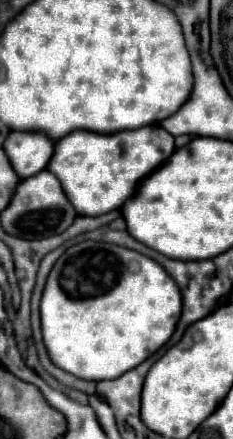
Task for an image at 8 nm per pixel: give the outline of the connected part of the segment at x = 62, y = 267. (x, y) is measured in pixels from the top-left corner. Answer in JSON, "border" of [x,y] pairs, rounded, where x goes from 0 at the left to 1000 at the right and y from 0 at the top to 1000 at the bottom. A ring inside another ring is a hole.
{"border":[[[352,549],[283,567],[206,626],[172,690],[180,763],[258,841],[386,868],[489,863],[738,768],[773,699],[773,658],[687,599],[489,554]]]}

